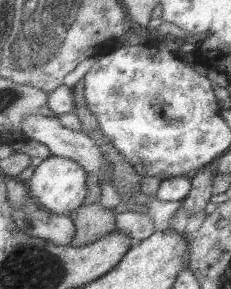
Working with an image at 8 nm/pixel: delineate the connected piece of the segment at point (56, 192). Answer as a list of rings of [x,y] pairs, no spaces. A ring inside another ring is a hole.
[[[49,156],[35,168],[27,183],[27,189],[45,209],[59,215],[71,215],[75,209],[84,204],[90,192],[87,185],[87,172],[88,170],[76,160]]]

